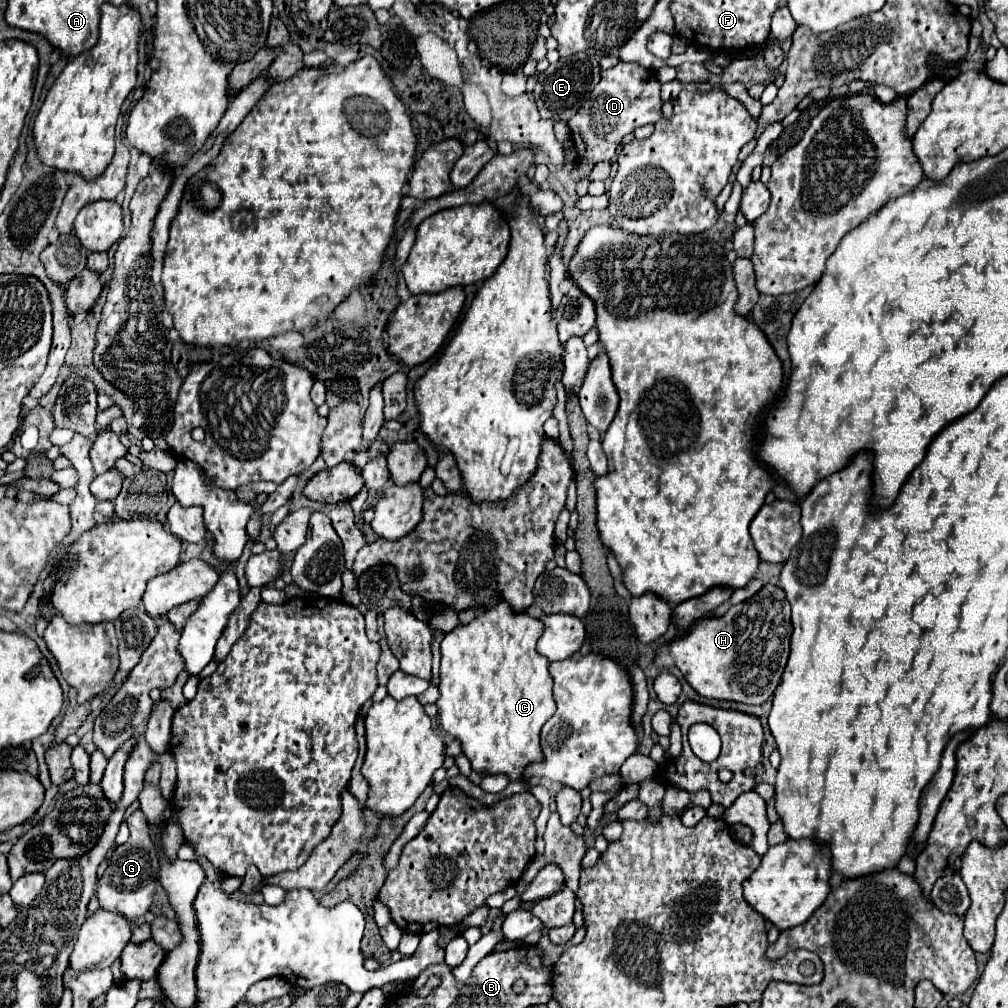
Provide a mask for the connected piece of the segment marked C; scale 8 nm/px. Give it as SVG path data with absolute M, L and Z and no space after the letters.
M506 600L494 608L480 612L472 622L458 624L442 640L442 664L440 664L440 700L438 706L438 730L456 736L462 742L464 754L472 762L476 772L508 774L510 780L522 778L522 770L530 762L538 762L540 754L540 730L546 720L556 712L552 700L552 674L550 662L536 652L536 642L544 632L540 618L526 612L514 612Z

